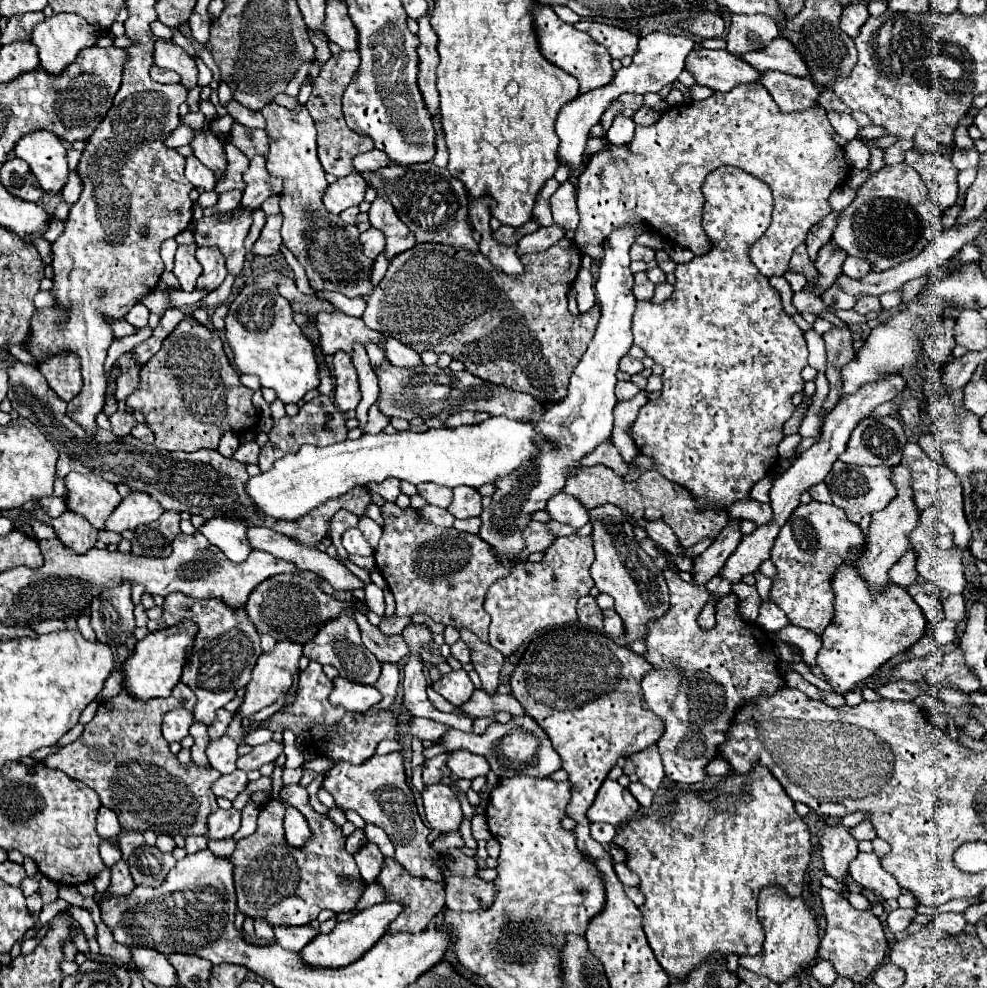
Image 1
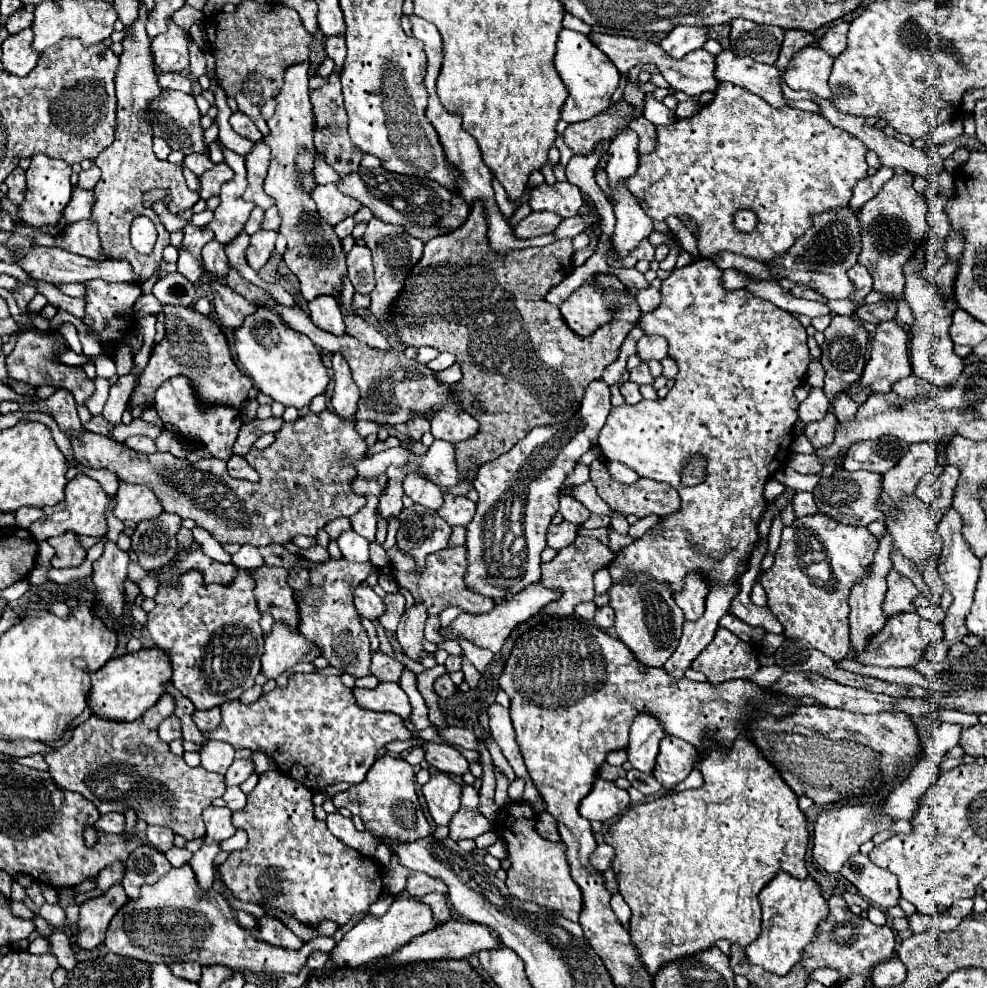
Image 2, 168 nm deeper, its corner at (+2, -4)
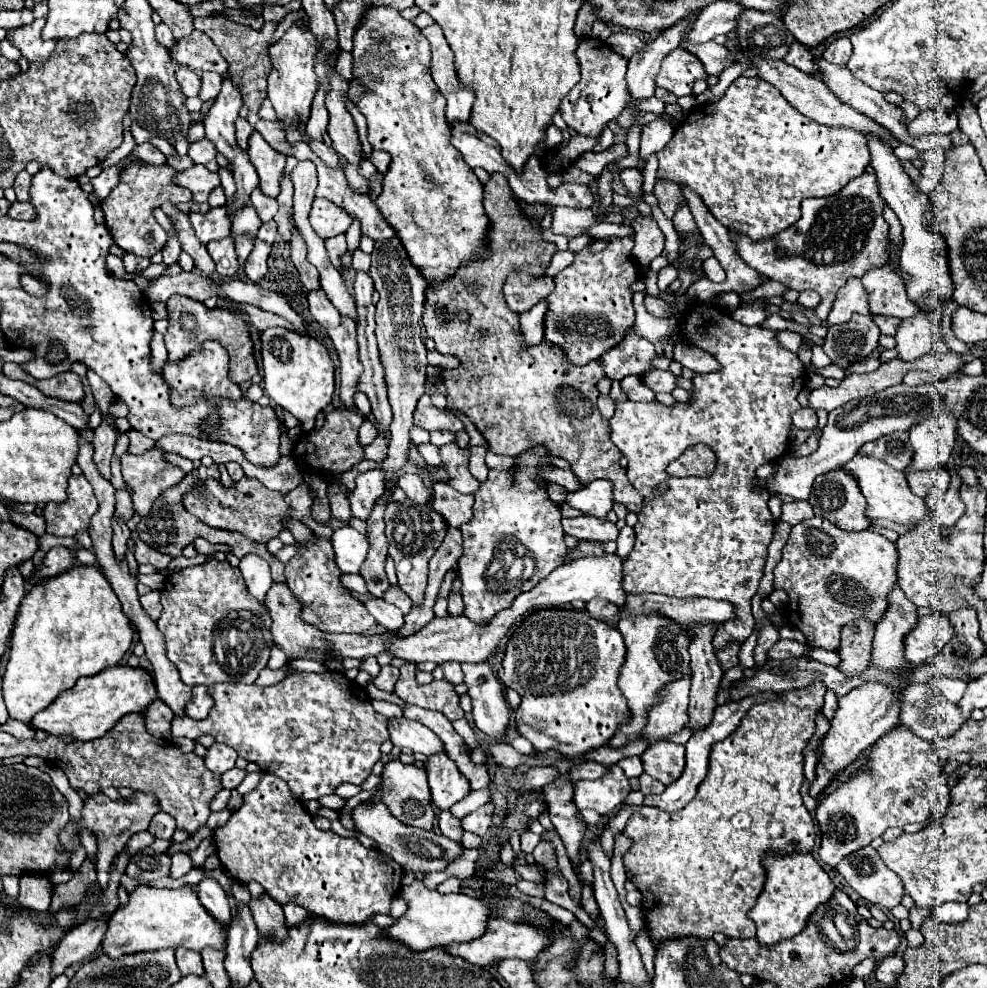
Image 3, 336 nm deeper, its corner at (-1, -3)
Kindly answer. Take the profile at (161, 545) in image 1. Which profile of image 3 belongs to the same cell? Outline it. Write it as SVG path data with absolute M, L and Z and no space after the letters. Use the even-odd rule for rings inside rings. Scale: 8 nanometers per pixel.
M199 465L199 467L195 467L181 483L177 483L175 487L169 487L169 489L163 493L163 497L157 497L157 501L155 501L153 507L151 507L151 511L139 521L139 525L137 525L139 539L145 541L147 545L151 545L153 549L157 549L157 551L161 551L161 553L167 553L167 555L171 555L171 557L179 557L181 551L183 551L189 543L193 543L193 539L197 539L197 537L203 537L203 539L207 539L209 543L225 543L225 545L229 545L229 547L233 549L233 555L237 555L239 559L245 557L245 555L249 555L249 553L255 553L255 555L263 557L263 559L271 565L273 579L275 579L275 581L285 581L285 565L283 565L281 561L277 561L275 555L271 555L263 543L251 541L251 539L247 539L247 537L241 535L241 533L207 527L207 525L203 525L199 519L195 519L195 515L191 515L191 513L185 511L185 507L183 507L183 495L189 493L193 487L197 487L199 483L203 483L203 481L209 479L209 477L219 479L219 475L221 475L221 473L219 473L219 467L217 467L217 465L211 465L211 467Z

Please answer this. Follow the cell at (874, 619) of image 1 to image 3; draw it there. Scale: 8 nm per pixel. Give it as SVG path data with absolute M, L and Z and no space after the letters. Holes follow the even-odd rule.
M933 613L919 619L917 627L907 635L905 657L913 665L925 663L929 657L939 653L945 643L953 637L953 625L945 613Z

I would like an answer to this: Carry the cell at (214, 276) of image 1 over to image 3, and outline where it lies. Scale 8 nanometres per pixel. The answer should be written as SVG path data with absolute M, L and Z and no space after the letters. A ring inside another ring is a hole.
M231 237L219 239L219 241L209 241L207 251L215 261L215 269L221 277L235 277L239 271L239 257L235 253L235 243Z

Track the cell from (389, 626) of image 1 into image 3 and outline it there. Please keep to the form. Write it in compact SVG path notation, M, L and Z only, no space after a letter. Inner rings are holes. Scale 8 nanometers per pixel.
M393 585L385 595L383 595L383 599L385 601L389 601L389 603L393 603L393 605L397 605L403 613L407 613L409 609L411 609L411 599L407 597L407 593L399 587L399 585Z

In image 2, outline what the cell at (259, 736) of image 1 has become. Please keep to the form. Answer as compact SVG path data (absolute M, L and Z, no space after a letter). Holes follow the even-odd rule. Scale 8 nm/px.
M206 740L202 750L200 750L200 756L202 756L202 766L208 772L226 774L226 770L234 762L234 748L230 744L226 744L226 742Z

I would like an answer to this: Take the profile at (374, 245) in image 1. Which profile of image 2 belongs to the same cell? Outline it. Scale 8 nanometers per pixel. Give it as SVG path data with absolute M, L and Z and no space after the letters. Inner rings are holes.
M356 244L348 252L348 278L360 294L370 294L374 290L374 266L368 246Z

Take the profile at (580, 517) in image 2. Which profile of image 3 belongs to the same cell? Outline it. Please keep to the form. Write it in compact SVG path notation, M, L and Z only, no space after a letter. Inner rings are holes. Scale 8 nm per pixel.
M607 479L593 481L575 493L567 493L567 503L585 515L605 517L613 507L613 485Z

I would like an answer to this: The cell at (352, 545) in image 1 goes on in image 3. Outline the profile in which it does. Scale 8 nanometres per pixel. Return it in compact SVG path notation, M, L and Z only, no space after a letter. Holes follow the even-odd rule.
M341 527L331 535L335 563L341 573L359 573L367 555L367 537L353 527Z

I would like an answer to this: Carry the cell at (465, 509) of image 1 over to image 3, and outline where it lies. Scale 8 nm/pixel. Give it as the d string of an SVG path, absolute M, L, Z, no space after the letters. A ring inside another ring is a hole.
M433 483L433 495L433 507L437 513L443 515L449 527L461 527L471 519L473 495L463 495L447 483Z

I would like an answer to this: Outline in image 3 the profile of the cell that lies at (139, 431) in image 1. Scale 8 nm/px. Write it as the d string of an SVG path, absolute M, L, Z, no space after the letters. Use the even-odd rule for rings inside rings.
M129 429L129 451L131 453L145 453L147 449L153 449L155 447L155 441L143 437L143 433L135 431L135 429Z

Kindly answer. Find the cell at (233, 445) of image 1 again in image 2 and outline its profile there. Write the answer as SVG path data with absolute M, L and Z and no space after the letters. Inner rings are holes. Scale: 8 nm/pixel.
M182 376L166 380L158 390L156 390L156 404L154 404L158 416L166 424L168 430L176 434L184 434L186 438L192 438L200 444L204 444L214 458L228 460L232 456L232 446L236 442L238 430L242 426L240 412L236 410L226 410L226 406L220 408L204 408L196 402L196 394L190 388L190 382Z

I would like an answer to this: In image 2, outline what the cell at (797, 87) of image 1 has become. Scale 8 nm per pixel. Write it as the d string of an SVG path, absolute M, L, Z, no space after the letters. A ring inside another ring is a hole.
M732 50L720 52L716 62L716 78L720 78L720 82L738 84L758 94L774 108L788 106L780 86L780 72L774 64L762 64L748 56L736 56Z

